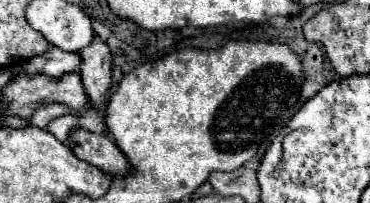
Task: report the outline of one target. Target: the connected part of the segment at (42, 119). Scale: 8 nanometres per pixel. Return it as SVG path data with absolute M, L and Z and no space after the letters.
M50 103L50 105L38 107L38 109L34 111L30 123L36 125L36 127L40 127L40 129L46 129L46 125L48 125L52 119L56 119L56 117L60 117L60 115L68 115L70 111L72 111L70 107L64 107L64 105L60 105L60 103Z

